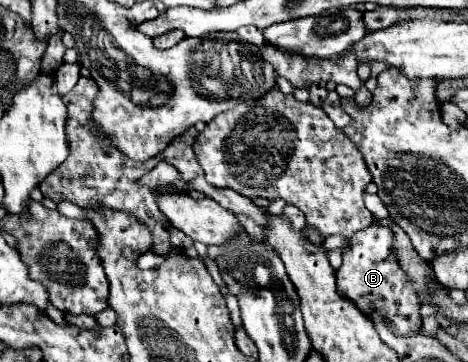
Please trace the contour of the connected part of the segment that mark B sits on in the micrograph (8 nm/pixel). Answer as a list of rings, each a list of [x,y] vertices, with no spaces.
[[[375,224],[365,230],[359,230],[359,234],[353,234],[349,246],[343,248],[343,264],[337,270],[337,286],[339,294],[351,298],[363,314],[379,312],[391,322],[391,328],[397,334],[409,334],[417,332],[421,326],[421,304],[415,294],[421,286],[413,282],[401,268],[397,252],[393,248],[393,240],[395,234],[387,226]]]

